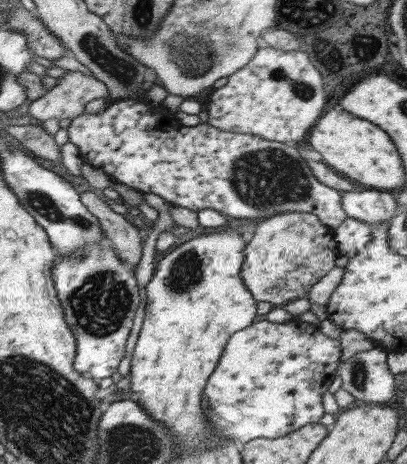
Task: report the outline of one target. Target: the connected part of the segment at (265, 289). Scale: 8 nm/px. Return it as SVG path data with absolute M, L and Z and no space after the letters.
M281 212L261 219L254 228L252 240L246 244L240 278L253 300L274 307L300 299L310 288L334 268L338 256L333 229L324 226L317 216L303 212Z

